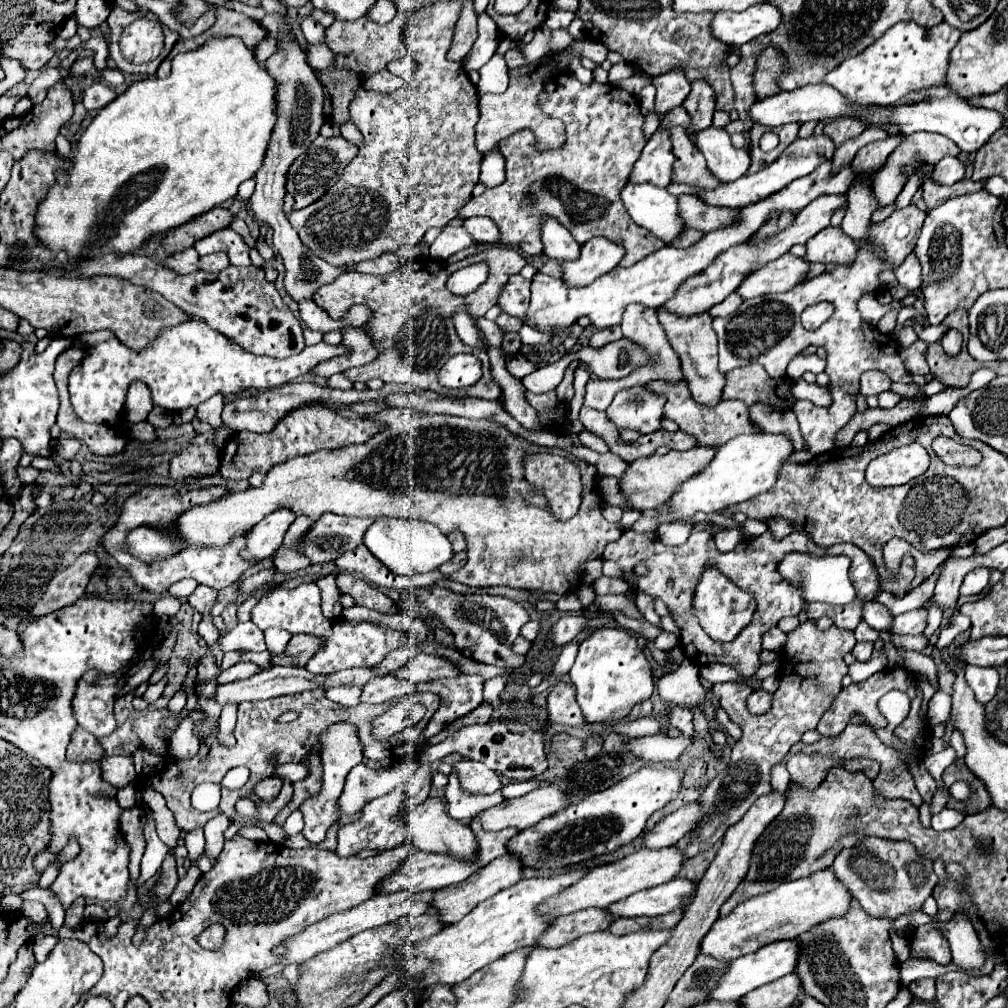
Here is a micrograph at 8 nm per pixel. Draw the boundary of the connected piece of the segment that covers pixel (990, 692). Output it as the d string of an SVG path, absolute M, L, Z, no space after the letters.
M966 666L966 682L974 690L976 700L980 704L988 704L998 692L998 670L996 668L980 668L980 666Z

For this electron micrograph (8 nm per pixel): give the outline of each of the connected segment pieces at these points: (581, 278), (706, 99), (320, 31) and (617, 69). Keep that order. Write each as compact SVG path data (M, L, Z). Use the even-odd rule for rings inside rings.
M592 238L588 244L582 244L578 260L560 262L560 266L564 268L564 282L570 284L570 286L580 286L580 284L586 286L592 280L596 280L598 276L604 276L610 270L614 270L622 258L624 258L624 246L614 244L610 240L604 240L604 238Z
M696 80L692 84L692 92L682 104L686 112L692 116L692 132L700 132L700 128L708 128L712 124L714 114L714 90L708 82Z
M306 18L306 22L302 22L300 28L302 28L302 34L304 34L306 42L322 44L322 40L324 40L324 28L316 26L316 22L312 22L312 18Z
M622 61L613 64L611 69L608 71L608 77L612 84L619 84L622 80L631 77L635 70L630 62Z

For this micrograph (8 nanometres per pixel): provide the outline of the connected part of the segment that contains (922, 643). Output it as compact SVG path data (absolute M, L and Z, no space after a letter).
M918 634L918 636L892 635L890 636L890 642L892 642L896 648L916 652L920 652L922 648L926 648L926 646L928 646L928 642L926 642L924 634Z

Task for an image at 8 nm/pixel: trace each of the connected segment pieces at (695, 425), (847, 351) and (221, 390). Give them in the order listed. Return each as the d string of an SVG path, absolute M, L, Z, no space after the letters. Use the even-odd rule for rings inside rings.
M686 380L678 382L678 384L666 384L666 382L648 382L648 386L654 390L654 392L660 392L668 398L666 406L664 406L664 416L668 420L674 420L682 432L686 434L692 434L700 446L712 446L712 448L718 448L722 444L726 444L728 440L740 436L740 434L752 434L752 432L760 432L752 422L750 422L750 416L748 416L748 406L740 400L722 400L718 406L714 408L708 408L708 406L702 406L702 404L696 404L690 396L690 390L686 386Z
M914 204L896 210L890 218L886 218L882 224L872 224L870 234L880 248L886 250L888 260L882 262L874 258L874 252L866 246L858 250L858 258L852 266L834 266L832 270L806 280L802 284L796 284L796 288L776 294L776 296L758 296L752 300L744 300L740 308L726 316L716 318L712 328L718 334L720 342L720 372L730 372L732 368L740 368L752 362L758 362L766 368L766 372L772 378L786 376L788 362L800 354L800 350L808 348L810 344L822 346L828 352L828 366L826 374L830 376L830 394L834 398L834 404L830 408L818 408L808 400L798 400L792 408L798 416L802 436L808 444L808 452L822 454L834 448L834 436L838 430L848 424L848 420L856 412L856 396L860 390L860 376L866 370L880 370L888 374L892 382L902 384L916 384L924 388L934 376L926 362L926 350L928 344L918 340L912 346L904 348L896 340L892 340L892 346L880 346L880 340L872 340L862 332L862 318L856 308L860 296L864 292L876 292L880 288L878 276L882 270L892 270L896 264L900 264L916 246L920 228L924 224L926 212L918 210ZM818 302L830 302L834 306L834 314L824 322L824 326L816 328L814 332L804 330L800 324L800 314Z
M192 318L178 326L160 330L158 340L152 340L152 344L142 350L132 350L118 338L110 338L86 348L86 356L84 360L80 360L80 366L70 372L70 400L74 412L84 422L106 424L124 432L124 402L128 386L132 382L144 382L150 388L154 406L160 406L164 412L174 414L190 406L196 408L214 394L222 394L224 398L228 398L248 388L278 388L302 374L312 372L320 362L346 354L350 354L350 348L342 344L330 346L326 342L320 342L316 346L306 346L304 352L286 360L254 356L238 348L232 340L212 330L202 320Z

